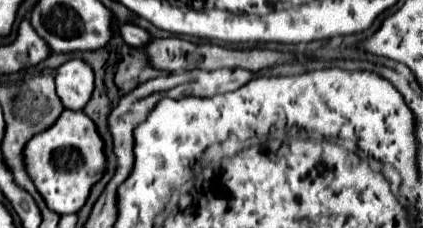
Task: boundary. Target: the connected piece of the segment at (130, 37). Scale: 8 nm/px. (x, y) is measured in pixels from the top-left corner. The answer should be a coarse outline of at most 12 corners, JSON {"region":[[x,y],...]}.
{"region":[[121,25],[127,45],[143,49],[151,41],[149,31],[137,25]]}

